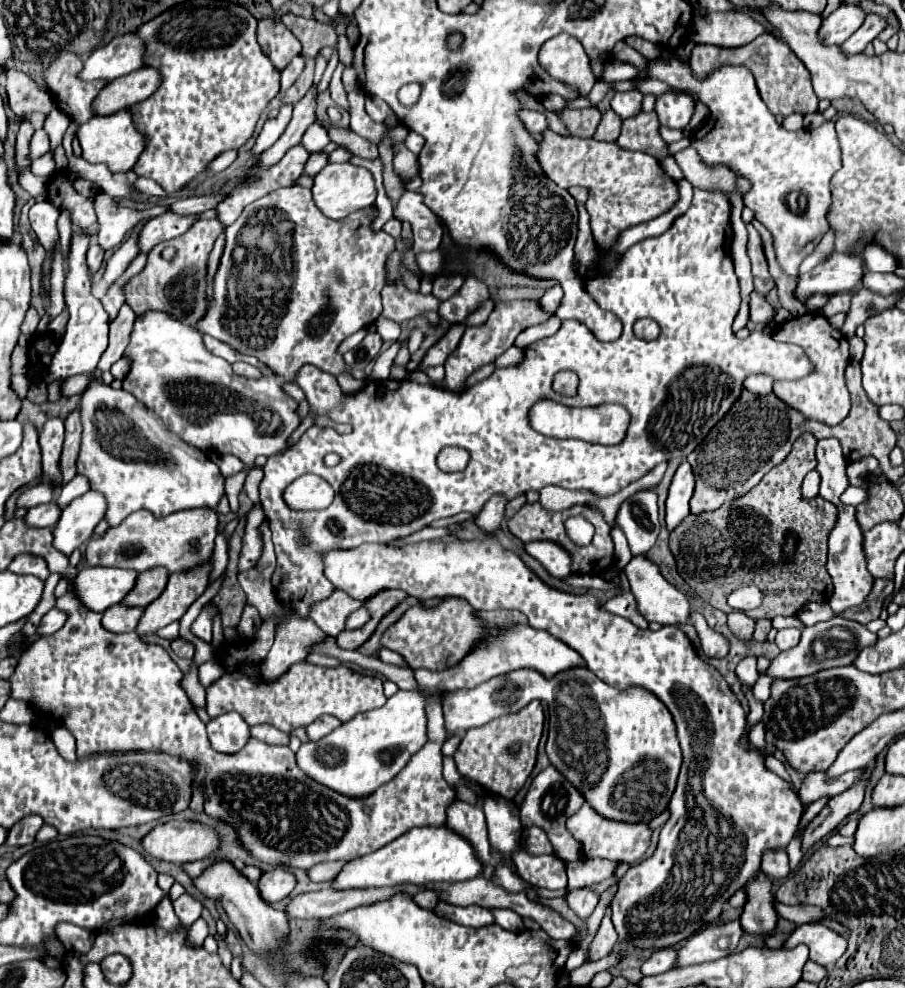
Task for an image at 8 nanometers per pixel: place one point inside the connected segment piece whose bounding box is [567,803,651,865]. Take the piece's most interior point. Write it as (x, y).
(599, 837)

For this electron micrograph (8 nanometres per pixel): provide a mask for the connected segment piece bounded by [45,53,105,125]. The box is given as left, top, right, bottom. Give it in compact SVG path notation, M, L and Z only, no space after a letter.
M75 53L59 55L45 71L47 87L61 111L65 111L71 121L85 123L93 117L91 101L97 97L99 89L105 85L103 81L83 83L77 79L81 71L81 57Z

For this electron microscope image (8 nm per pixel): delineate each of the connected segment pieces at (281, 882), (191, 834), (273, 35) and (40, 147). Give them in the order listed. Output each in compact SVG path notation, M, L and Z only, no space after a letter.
M271 869L265 871L261 875L261 879L257 881L257 889L259 895L267 901L267 903L277 903L285 897L289 897L289 893L295 887L295 877L283 869Z
M169 821L153 827L141 839L141 845L159 861L185 863L215 855L219 839L217 833L207 825L193 821Z
M261 19L257 29L257 39L265 55L273 61L273 65L281 71L291 57L301 53L299 39L283 25L283 21L275 23L275 19Z
M39 129L39 131L35 131L35 135L33 135L33 139L31 139L31 161L39 159L39 157L45 155L47 151L49 151L49 139L47 139L45 131Z

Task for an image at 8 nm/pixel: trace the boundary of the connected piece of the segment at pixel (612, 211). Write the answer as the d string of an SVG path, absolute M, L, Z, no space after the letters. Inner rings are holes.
M551 129L543 131L537 145L537 161L549 179L564 189L568 189L570 184L589 189L587 211L591 215L591 231L599 247L609 247L619 231L669 211L677 201L677 183L665 175L659 161L649 153L623 149L615 141L601 143L595 139L563 137Z

